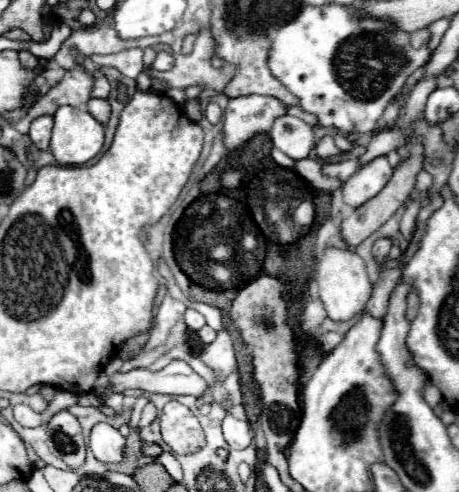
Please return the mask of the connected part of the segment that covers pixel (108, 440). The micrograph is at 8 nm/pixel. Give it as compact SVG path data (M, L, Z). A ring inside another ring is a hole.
M99 423L91 431L89 449L103 463L121 463L125 453L125 437L107 423Z

